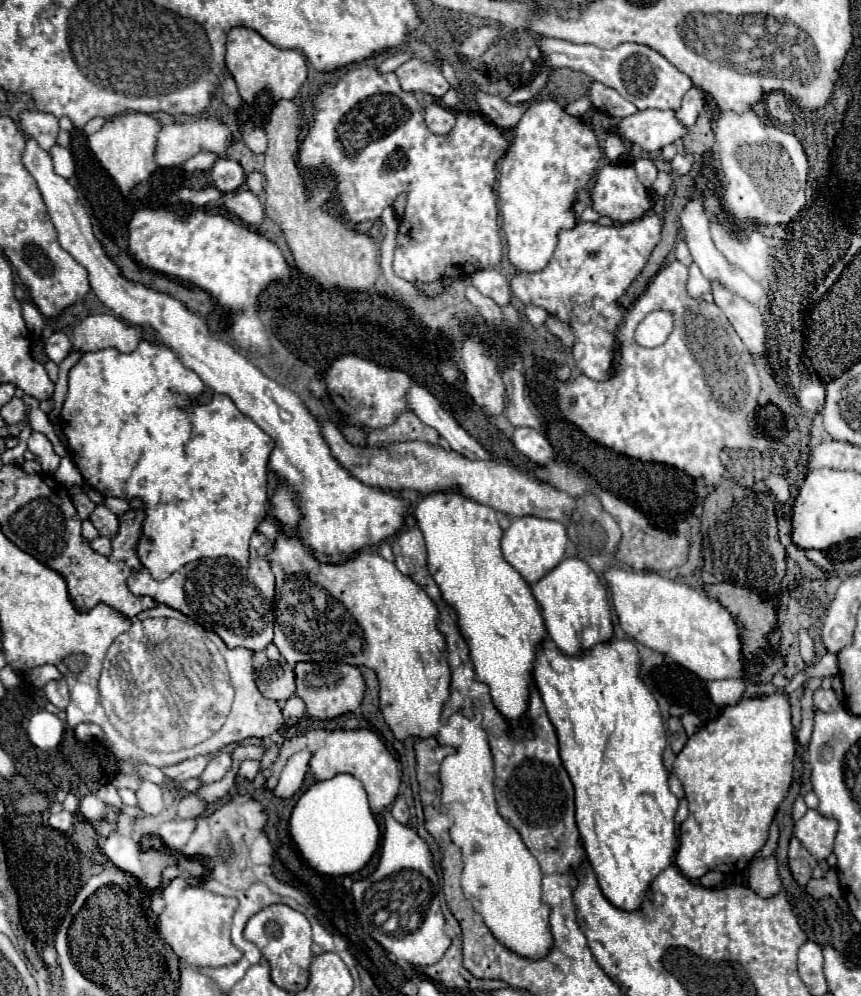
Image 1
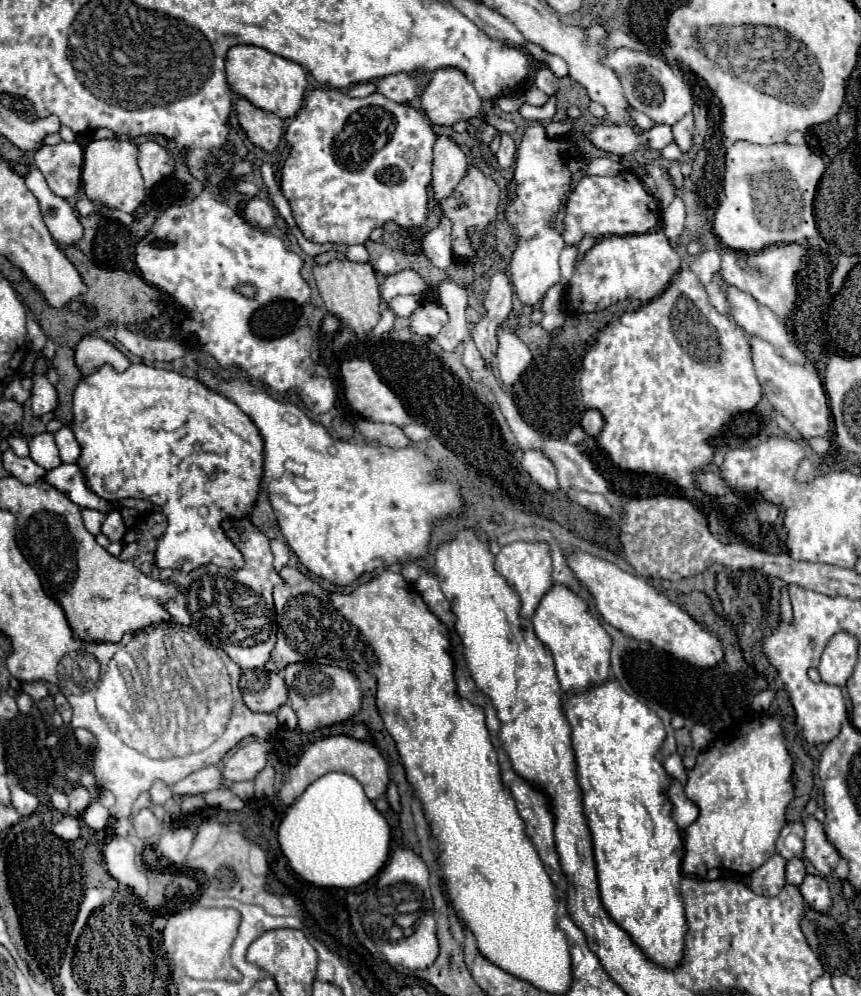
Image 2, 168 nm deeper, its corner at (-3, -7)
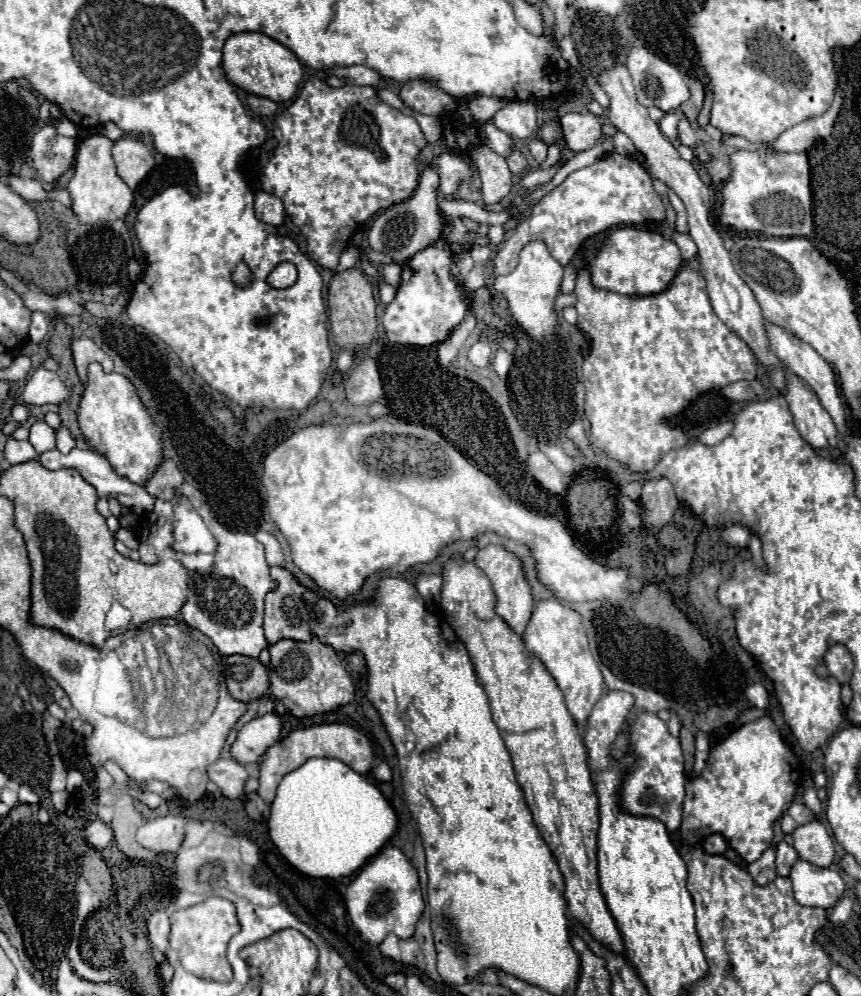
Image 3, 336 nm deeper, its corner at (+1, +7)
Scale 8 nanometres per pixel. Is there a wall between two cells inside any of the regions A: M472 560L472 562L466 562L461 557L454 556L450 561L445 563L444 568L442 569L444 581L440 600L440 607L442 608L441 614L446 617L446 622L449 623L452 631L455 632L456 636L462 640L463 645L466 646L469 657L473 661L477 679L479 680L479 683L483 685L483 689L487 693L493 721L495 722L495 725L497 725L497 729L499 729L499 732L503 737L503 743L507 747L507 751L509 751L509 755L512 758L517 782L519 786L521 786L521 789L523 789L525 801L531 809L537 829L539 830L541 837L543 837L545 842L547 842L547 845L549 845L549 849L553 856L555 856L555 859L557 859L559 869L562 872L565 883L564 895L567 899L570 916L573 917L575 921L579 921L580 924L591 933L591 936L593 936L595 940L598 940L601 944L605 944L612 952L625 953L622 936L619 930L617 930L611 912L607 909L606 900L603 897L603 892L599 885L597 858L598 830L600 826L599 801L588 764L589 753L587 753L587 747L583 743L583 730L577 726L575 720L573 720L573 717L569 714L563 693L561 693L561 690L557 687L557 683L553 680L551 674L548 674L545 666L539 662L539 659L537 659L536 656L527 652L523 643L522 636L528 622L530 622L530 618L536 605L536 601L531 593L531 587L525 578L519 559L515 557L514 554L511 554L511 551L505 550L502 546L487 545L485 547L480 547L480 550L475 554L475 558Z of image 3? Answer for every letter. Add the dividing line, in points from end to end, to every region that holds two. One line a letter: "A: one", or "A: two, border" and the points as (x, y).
A: two, border (472, 561), (490, 583), (491, 592), (494, 597), (492, 608), (503, 622), (521, 637)

